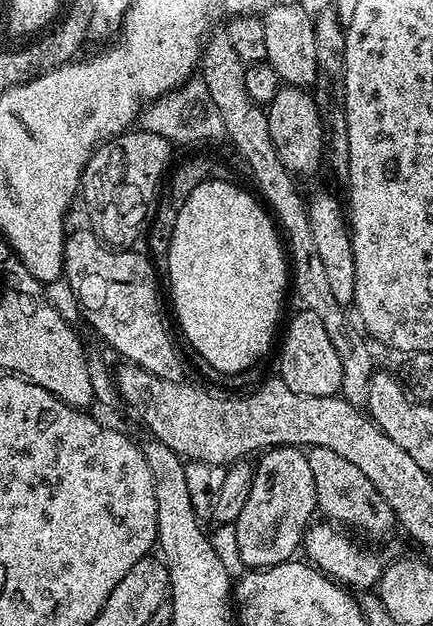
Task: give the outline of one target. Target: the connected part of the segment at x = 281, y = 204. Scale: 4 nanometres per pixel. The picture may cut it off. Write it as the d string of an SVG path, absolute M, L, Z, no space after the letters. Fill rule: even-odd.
M223 29L214 30L206 38L199 64L199 77L206 83L207 91L211 93L211 98L219 109L227 139L233 142L234 149L249 166L249 171L257 182L256 190L260 198L267 204L276 226L287 240L287 255L291 260L292 294L294 291L301 298L300 306L304 310L315 313L315 317L323 321L323 329L327 329L327 338L331 340L331 345L335 345L335 353L339 353L339 365L343 365L340 394L351 405L364 408L369 402L369 386L375 370L373 351L369 348L370 340L351 315L349 320L349 315L345 312L348 310L339 301L335 301L334 295L331 294L327 272L323 260L319 257L319 249L315 246L315 233L311 233L309 208L306 200L304 198L301 200L294 176L283 165L283 161L279 161L279 153L271 141L266 108L251 101L251 93L247 93L246 66L239 53L235 53L235 48L231 46L231 41Z

